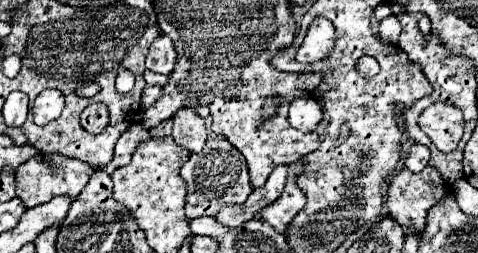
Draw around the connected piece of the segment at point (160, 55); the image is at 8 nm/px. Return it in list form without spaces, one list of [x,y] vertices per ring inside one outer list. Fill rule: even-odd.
[[[160,34],[148,50],[146,56],[146,68],[158,74],[170,74],[174,70],[174,62],[176,62],[176,52],[174,52],[174,44],[168,36]]]

